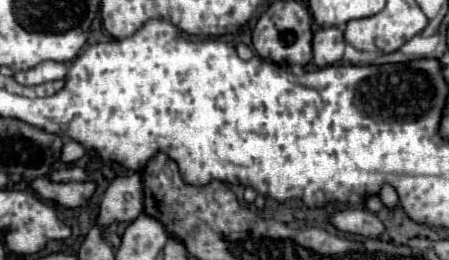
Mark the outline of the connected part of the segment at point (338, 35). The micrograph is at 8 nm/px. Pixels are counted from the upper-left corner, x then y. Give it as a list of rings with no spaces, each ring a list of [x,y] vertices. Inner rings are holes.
[[[335,26],[321,28],[313,34],[313,64],[323,68],[341,60],[345,50],[343,32]]]

